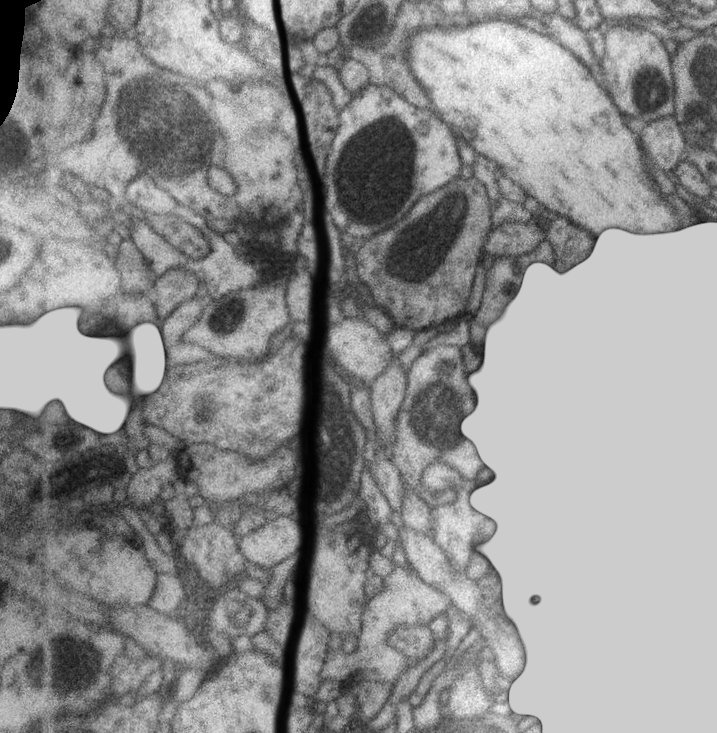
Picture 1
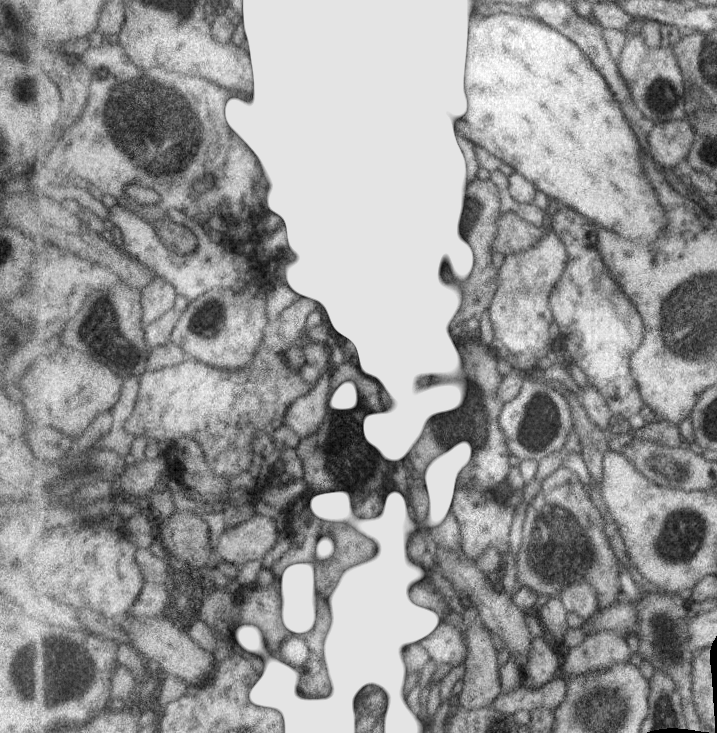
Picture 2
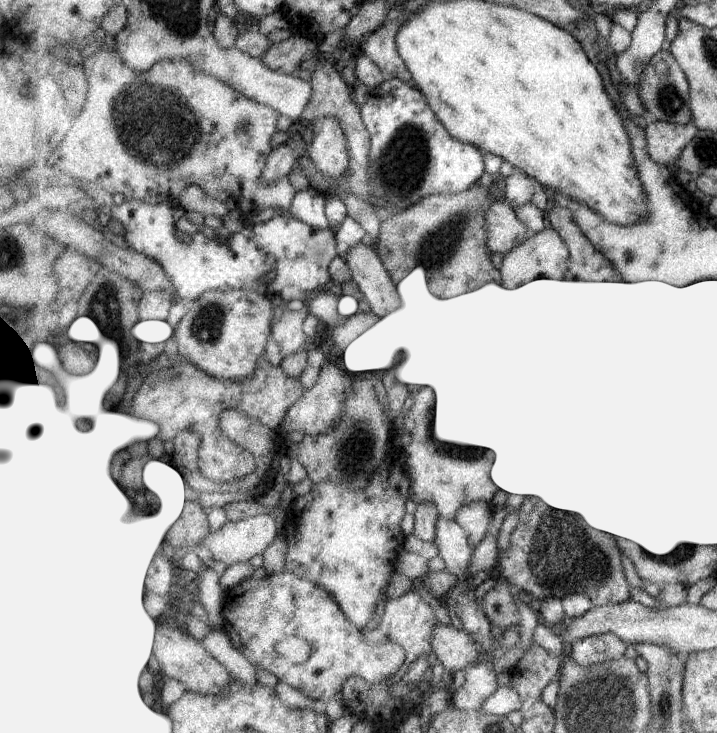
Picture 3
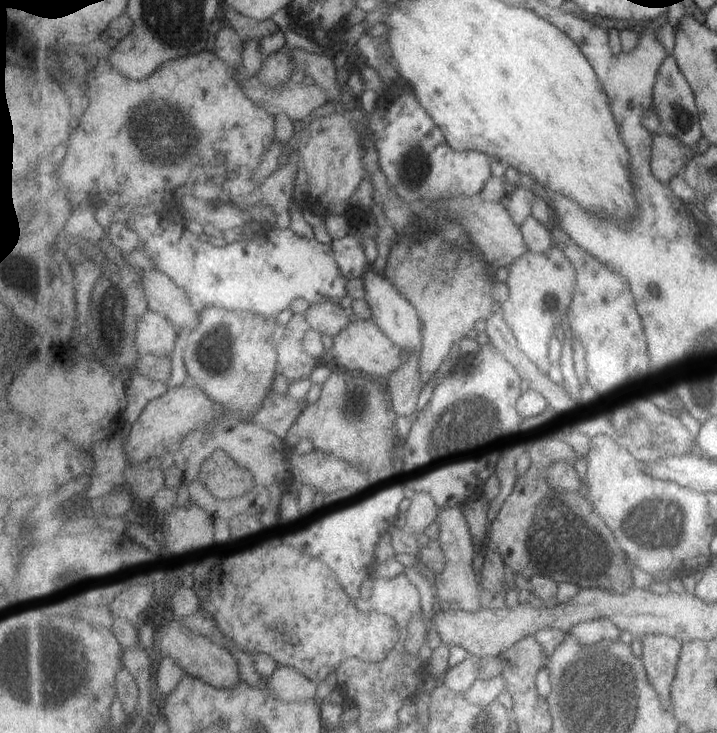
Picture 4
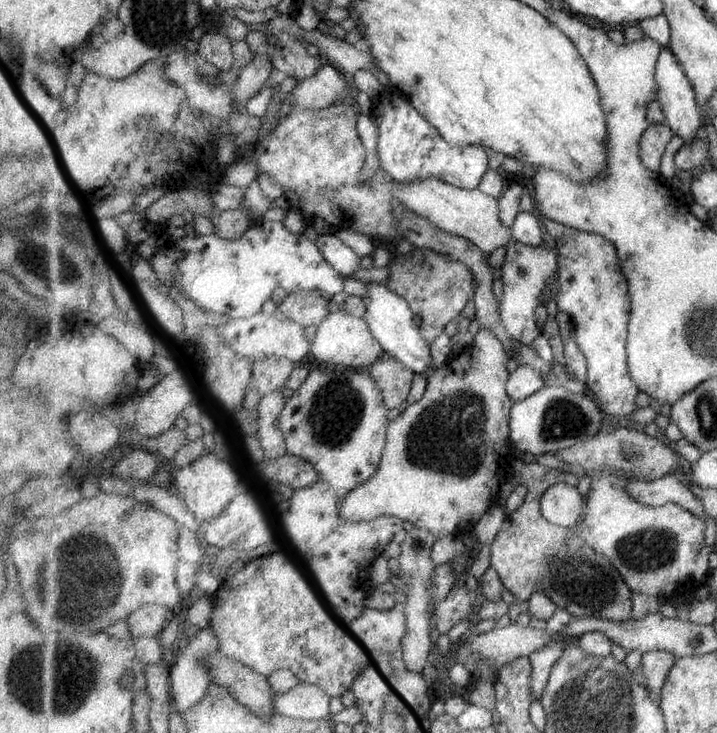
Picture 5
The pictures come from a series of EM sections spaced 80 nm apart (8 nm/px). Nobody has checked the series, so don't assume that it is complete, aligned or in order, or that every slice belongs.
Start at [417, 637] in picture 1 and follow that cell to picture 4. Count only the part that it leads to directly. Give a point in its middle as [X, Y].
[489, 633]

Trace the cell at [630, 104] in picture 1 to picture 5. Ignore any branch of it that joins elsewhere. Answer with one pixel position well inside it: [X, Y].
[677, 97]

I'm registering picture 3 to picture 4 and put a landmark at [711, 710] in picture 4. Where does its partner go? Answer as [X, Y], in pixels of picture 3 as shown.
[714, 718]

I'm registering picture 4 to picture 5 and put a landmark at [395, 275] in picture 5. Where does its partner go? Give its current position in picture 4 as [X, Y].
[405, 280]

